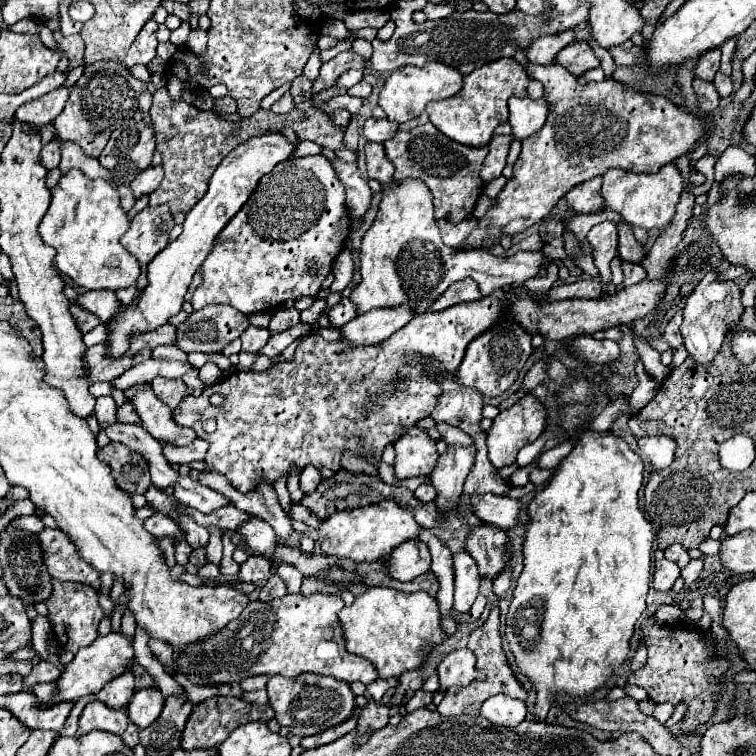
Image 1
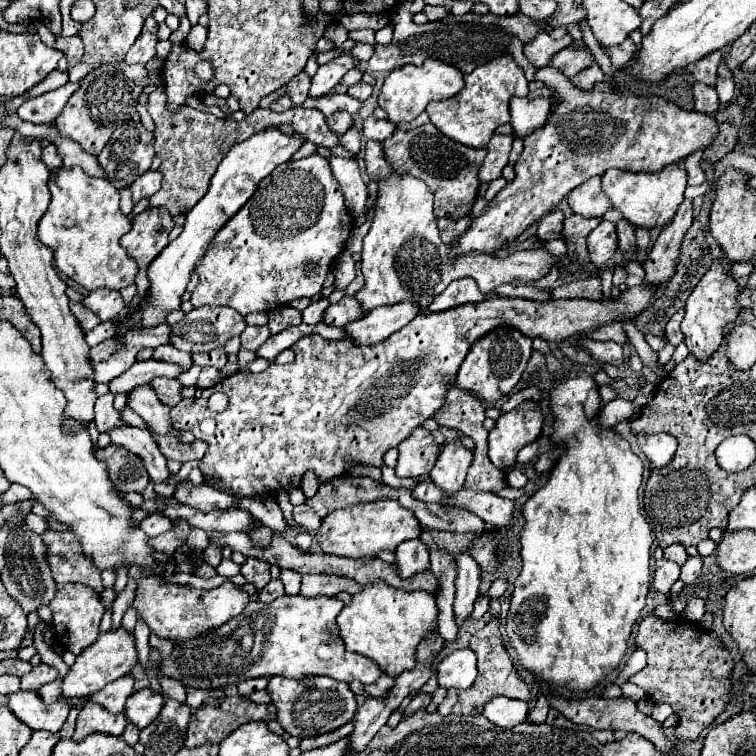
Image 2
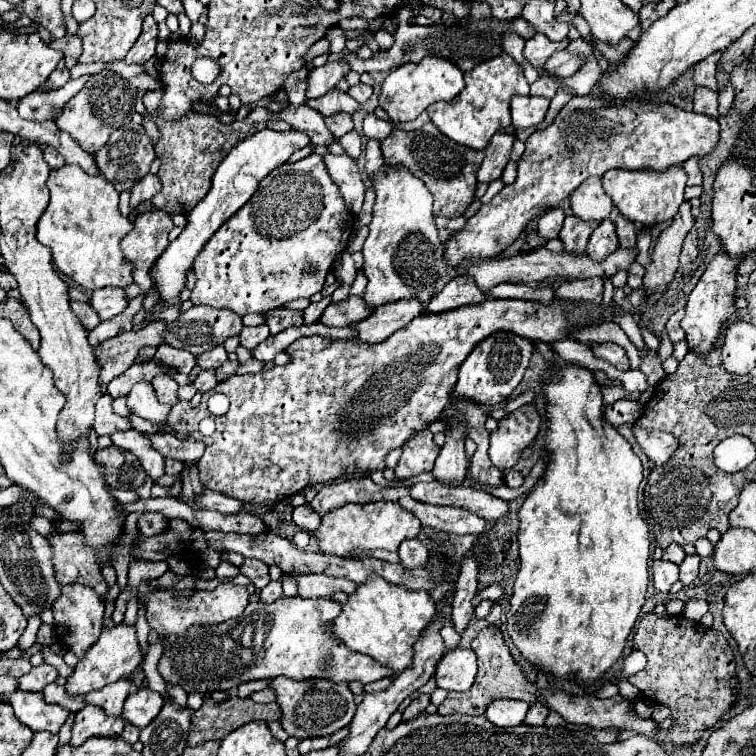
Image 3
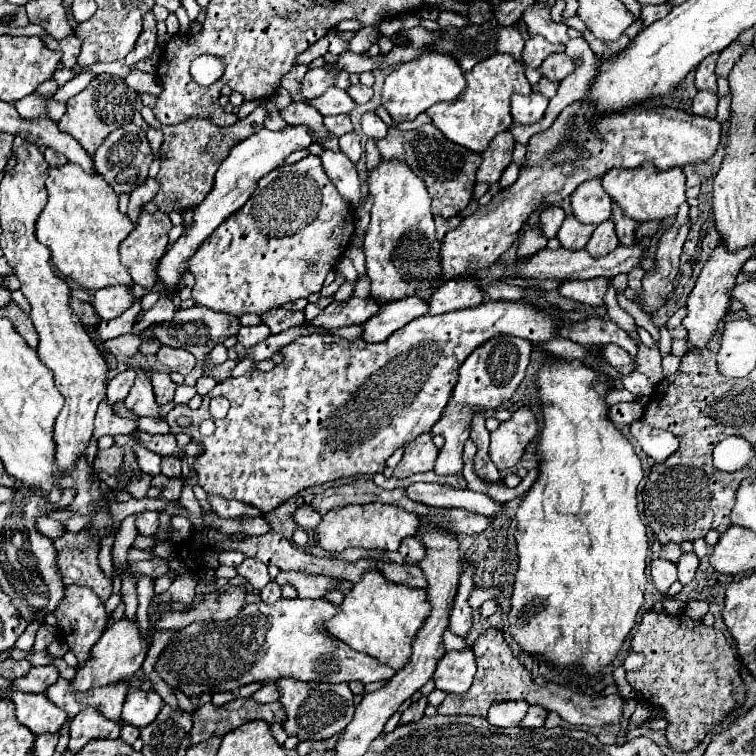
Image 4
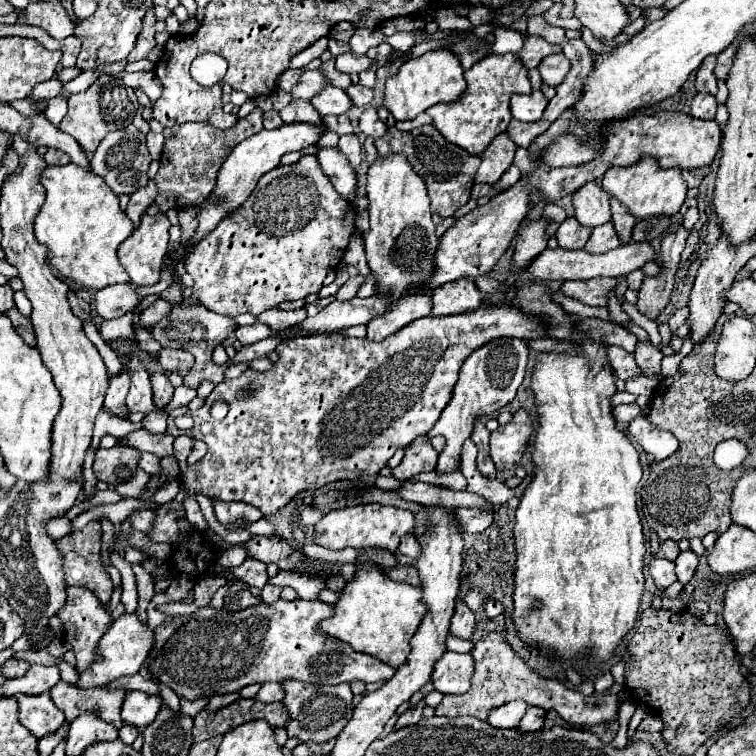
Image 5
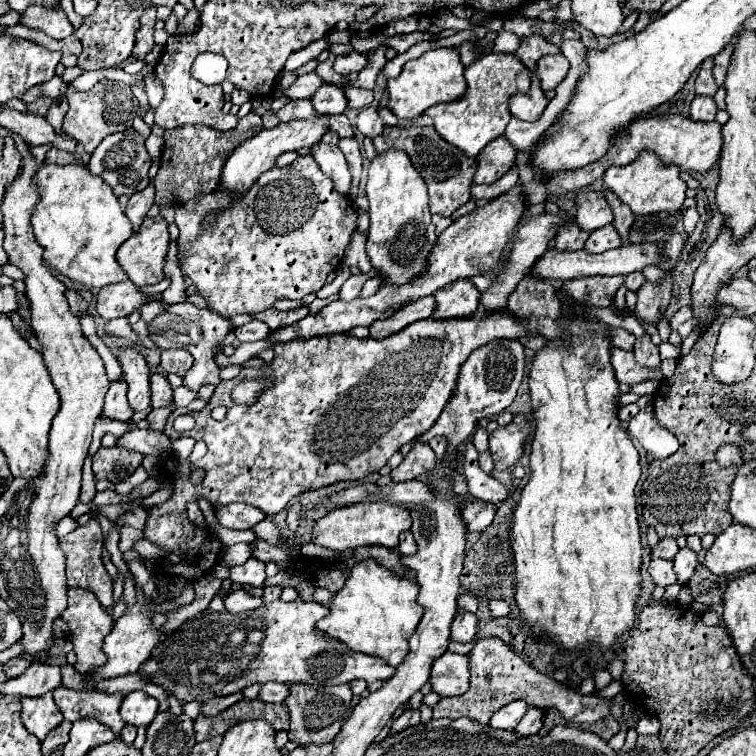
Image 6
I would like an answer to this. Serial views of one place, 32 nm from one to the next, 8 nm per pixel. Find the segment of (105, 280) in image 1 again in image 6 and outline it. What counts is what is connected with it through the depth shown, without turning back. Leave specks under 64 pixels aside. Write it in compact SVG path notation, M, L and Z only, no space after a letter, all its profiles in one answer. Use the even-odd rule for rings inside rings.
M44 164L36 172L36 184L40 186L42 200L38 202L32 214L32 228L34 228L34 236L38 244L44 246L46 264L56 268L62 276L86 286L88 290L100 290L108 284L128 280L128 276L122 272L116 260L116 250L120 248L124 240L132 236L134 230L132 230L132 222L122 212L112 188L104 180L100 180L100 176L94 176L92 172L88 172L88 168L82 164L68 164L68 166Z

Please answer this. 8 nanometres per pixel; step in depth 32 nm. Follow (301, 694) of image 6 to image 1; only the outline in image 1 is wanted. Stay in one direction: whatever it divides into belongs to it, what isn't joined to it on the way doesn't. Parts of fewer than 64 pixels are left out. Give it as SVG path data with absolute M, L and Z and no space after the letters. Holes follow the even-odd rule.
M300 674L296 678L270 676L270 680L266 684L270 706L276 712L278 724L288 728L288 732L298 734L298 736L318 734L330 726L344 722L356 708L354 694L346 682L340 682L332 676L328 676L328 688L322 688L318 684L320 678L322 676L318 676L318 674Z

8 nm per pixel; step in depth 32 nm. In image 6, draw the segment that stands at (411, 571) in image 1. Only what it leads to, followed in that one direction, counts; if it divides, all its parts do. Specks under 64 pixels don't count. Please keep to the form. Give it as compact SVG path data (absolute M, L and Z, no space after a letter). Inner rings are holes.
M410 531L404 532L402 536L400 536L398 550L400 550L400 554L404 554L404 556L412 556L417 552L417 544Z

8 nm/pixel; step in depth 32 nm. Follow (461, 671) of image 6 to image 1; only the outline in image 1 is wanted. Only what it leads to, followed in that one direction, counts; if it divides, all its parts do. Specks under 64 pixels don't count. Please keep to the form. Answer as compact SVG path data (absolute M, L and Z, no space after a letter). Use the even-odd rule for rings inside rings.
M460 648L450 652L438 666L440 688L446 690L450 686L466 686L476 678L474 670L474 654L468 648Z

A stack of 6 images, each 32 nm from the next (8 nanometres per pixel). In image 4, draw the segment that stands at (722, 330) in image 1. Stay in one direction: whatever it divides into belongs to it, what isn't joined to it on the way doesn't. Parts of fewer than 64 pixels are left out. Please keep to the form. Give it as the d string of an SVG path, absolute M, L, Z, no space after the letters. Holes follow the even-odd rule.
M718 246L710 260L704 264L698 282L692 290L692 294L688 296L688 314L682 320L684 328L688 330L688 342L692 344L692 348L696 350L704 350L708 346L708 342L714 338L716 330L718 330L718 322L730 314L730 302L732 302L732 288L736 286L736 276L742 268L742 264L746 262L746 254L744 252L728 252L724 246Z

